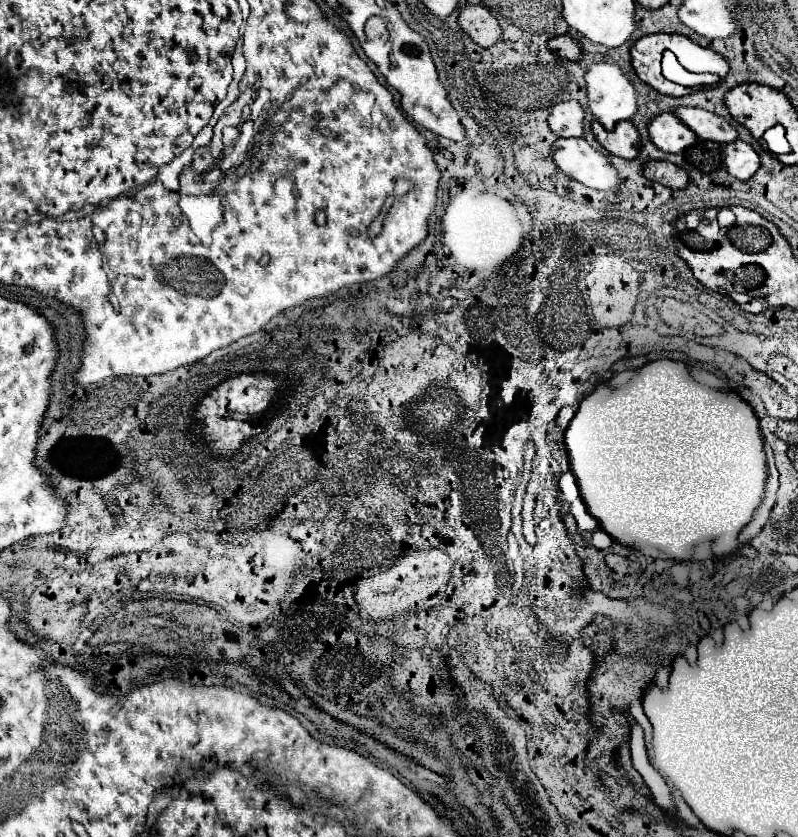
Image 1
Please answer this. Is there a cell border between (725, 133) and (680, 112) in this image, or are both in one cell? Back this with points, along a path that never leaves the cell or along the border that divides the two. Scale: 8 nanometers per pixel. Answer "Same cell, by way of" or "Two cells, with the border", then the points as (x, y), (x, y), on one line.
Same cell, by way of (724, 134)

